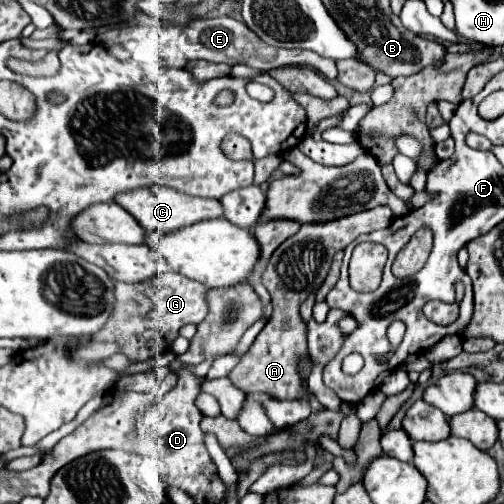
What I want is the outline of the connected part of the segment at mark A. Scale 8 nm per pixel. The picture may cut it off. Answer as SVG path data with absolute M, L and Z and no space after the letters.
M376 207L364 213L354 213L348 217L340 217L336 221L326 223L306 223L300 227L296 235L286 239L270 257L262 283L272 297L274 313L268 319L266 327L258 333L252 347L246 351L242 361L230 371L232 383L244 393L266 393L274 399L300 399L308 393L312 405L320 405L318 399L304 387L298 365L308 357L308 327L302 321L298 309L304 299L326 279L332 259L338 251L342 251L348 243L352 243L360 233L370 233L376 229L384 229L392 223L392 211L384 207Z

